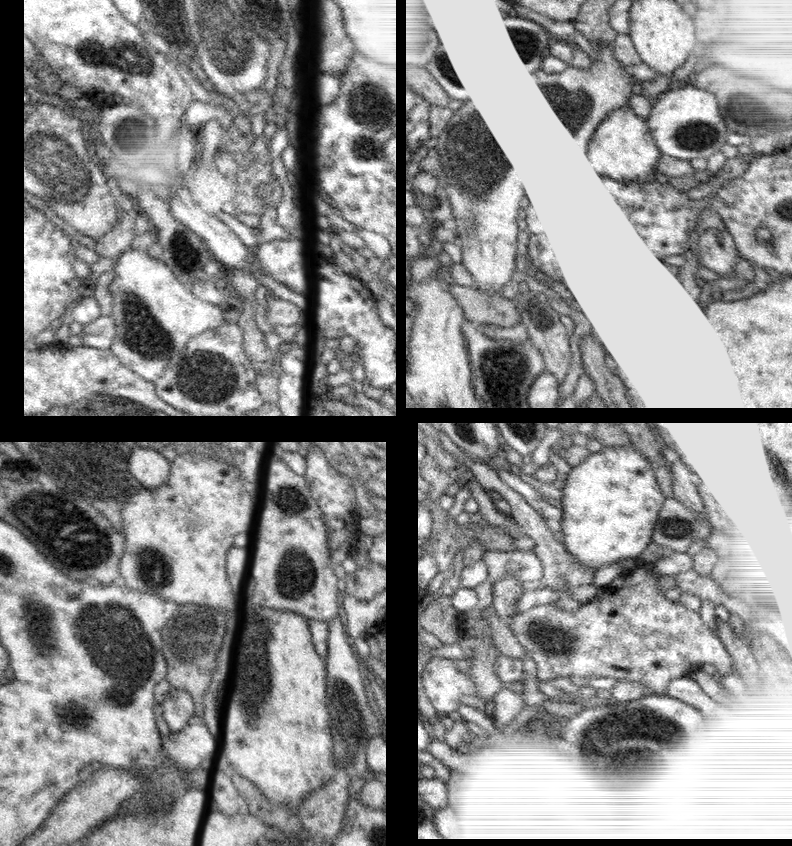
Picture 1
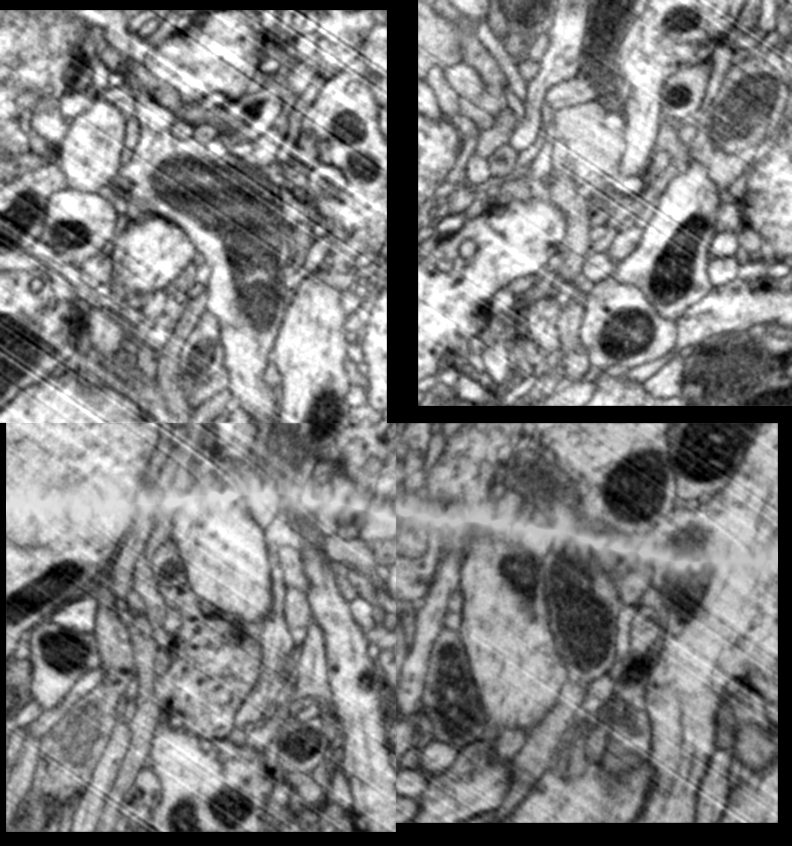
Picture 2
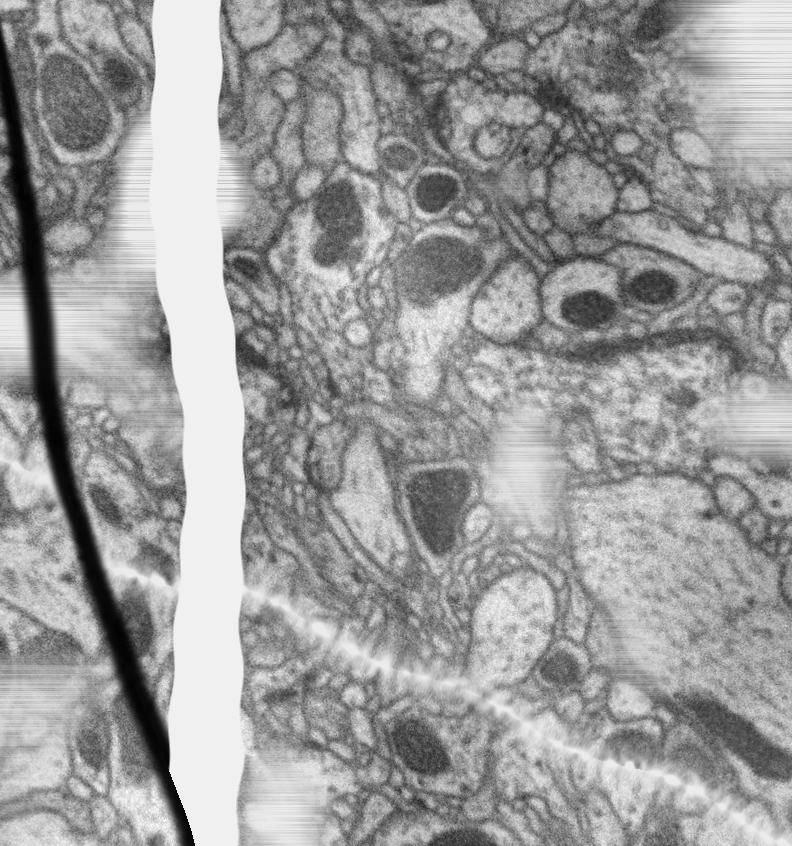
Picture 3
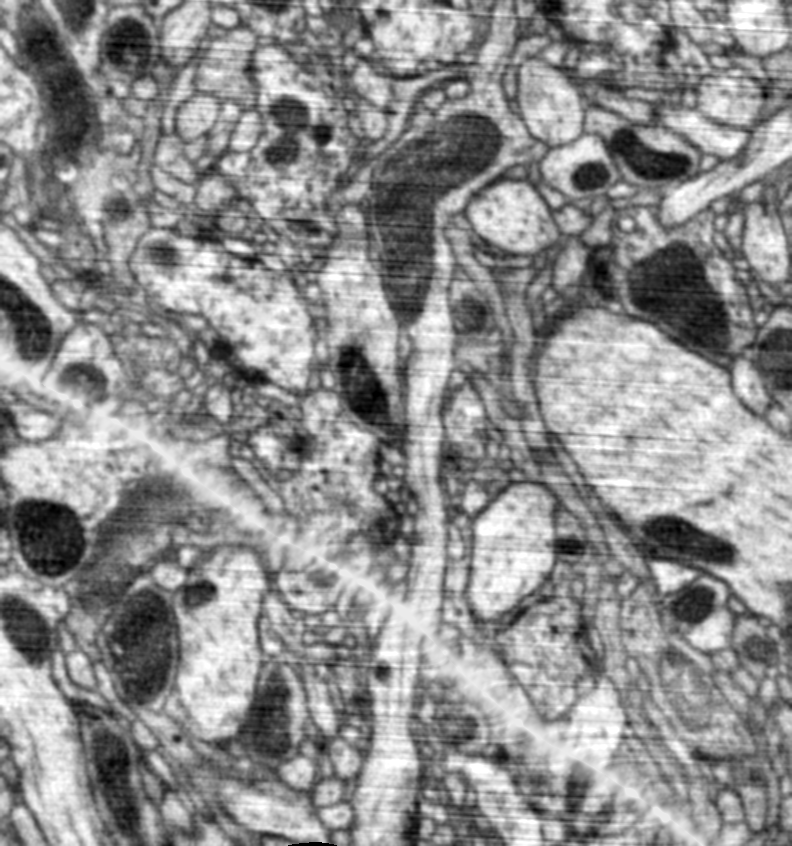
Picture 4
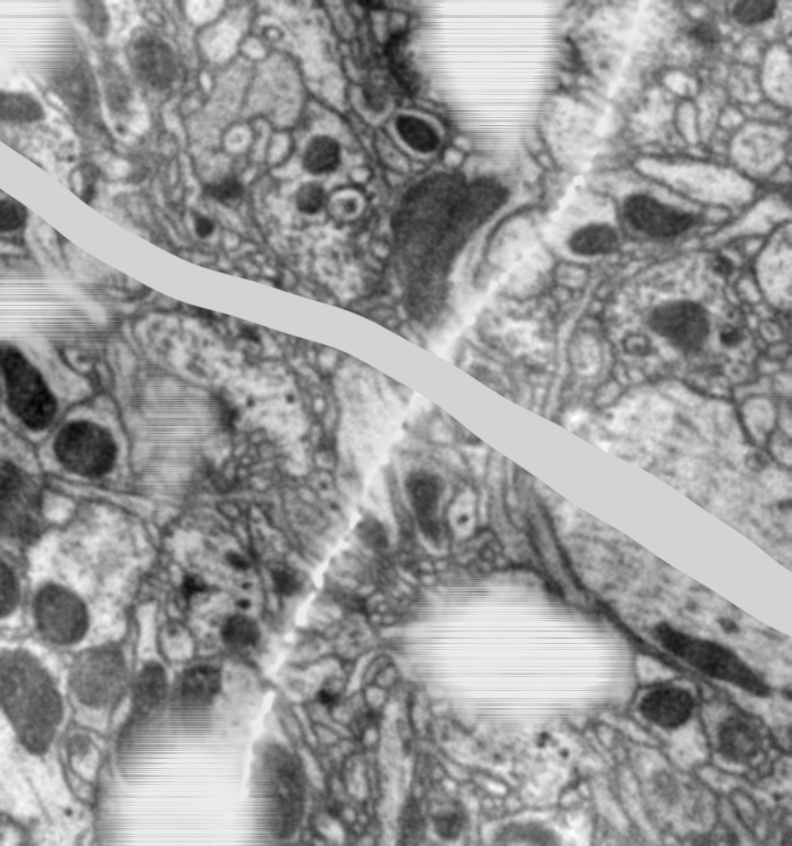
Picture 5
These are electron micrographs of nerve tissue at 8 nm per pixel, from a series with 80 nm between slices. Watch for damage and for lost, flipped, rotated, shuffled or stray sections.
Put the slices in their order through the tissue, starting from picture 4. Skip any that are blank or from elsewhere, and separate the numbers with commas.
4, 2, 5, 1, 3

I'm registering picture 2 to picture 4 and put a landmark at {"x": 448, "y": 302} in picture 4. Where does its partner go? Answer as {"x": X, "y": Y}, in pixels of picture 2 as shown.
{"x": 224, "y": 335}

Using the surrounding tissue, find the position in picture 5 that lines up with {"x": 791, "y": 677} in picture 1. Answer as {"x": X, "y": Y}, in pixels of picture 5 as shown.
{"x": 673, "y": 791}

